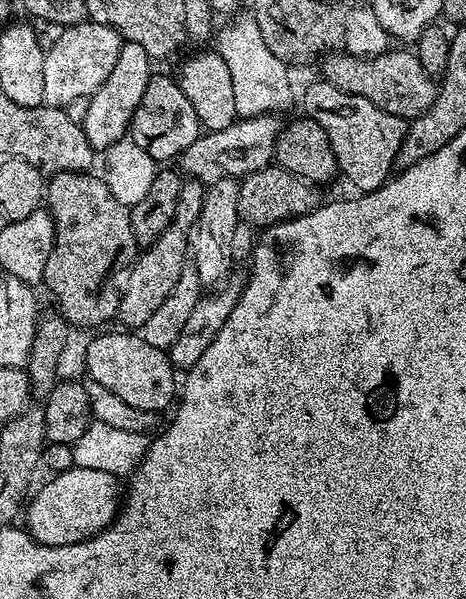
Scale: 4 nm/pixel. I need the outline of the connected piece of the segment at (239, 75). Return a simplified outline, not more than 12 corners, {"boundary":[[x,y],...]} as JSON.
{"boundary":[[254,19],[216,37],[239,118],[281,113],[292,99],[289,66]]}

